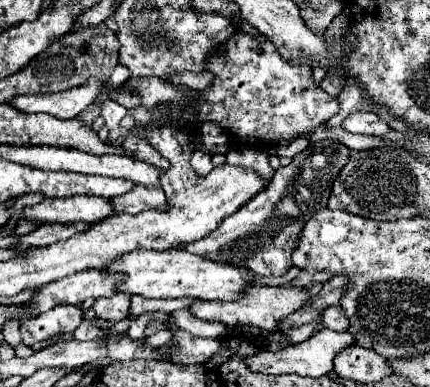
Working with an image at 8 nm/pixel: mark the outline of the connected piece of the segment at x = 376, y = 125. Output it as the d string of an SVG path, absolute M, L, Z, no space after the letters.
M354 111L350 113L342 125L342 129L350 131L350 133L360 133L360 135L380 135L386 133L386 123L376 115L376 113L370 113L370 111Z

